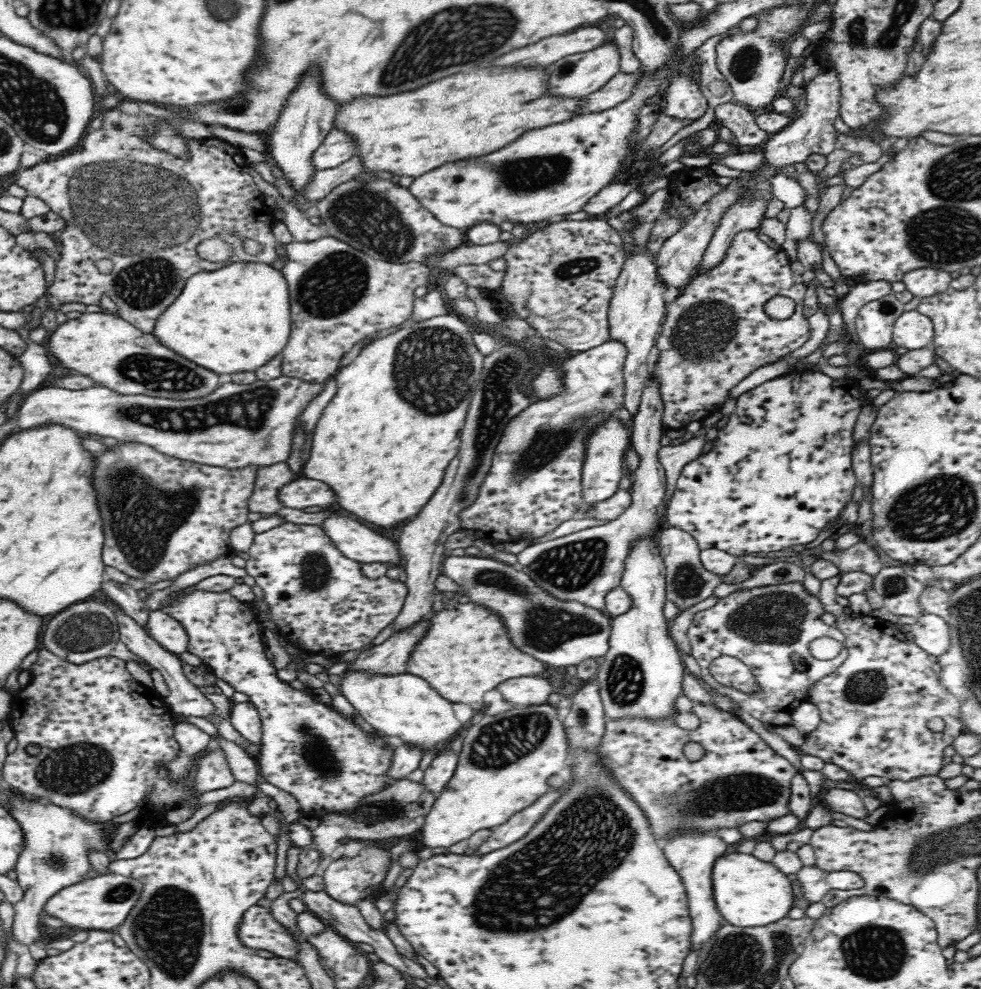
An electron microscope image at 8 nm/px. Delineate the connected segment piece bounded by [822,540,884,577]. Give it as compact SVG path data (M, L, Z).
M862 540L848 550L825 552L822 558L834 562L841 573L862 571L874 577L884 568L884 562L878 553Z

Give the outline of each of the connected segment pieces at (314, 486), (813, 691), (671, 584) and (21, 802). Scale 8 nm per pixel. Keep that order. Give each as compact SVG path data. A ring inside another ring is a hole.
M302 475L282 488L278 497L286 507L295 509L305 509L308 506L330 509L338 503L338 495L330 485Z
M836 575L821 582L817 598L823 612L832 614L836 628L845 636L843 643L848 647L848 656L834 673L814 681L807 690L807 700L819 710L818 726L805 735L804 742L797 750L801 754L818 756L828 764L836 764L848 772L852 781L861 782L868 776L880 776L887 780L903 780L910 782L922 776L936 776L944 768L944 750L952 745L957 736L962 734L964 723L958 710L958 701L940 682L939 675L934 672L930 655L922 650L912 638L906 637L896 624L871 617L847 614L836 601L836 588L842 576ZM936 716L945 721L942 732L932 732L926 724Z
M669 528L658 533L657 542L659 555L665 564L665 597L668 602L672 602L678 608L679 613L690 610L692 606L704 602L706 598L714 594L714 588L721 583L720 577L704 568L699 557L701 550L692 535L682 530Z
M11 792L9 794L15 804L15 810L10 813L18 819L26 839L26 848L15 870L25 896L20 903L14 905L15 915L9 928L9 936L29 948L41 940L41 932L44 928L42 913L47 900L64 888L78 884L82 876L92 870L87 852L92 847L103 851L104 842L100 839L100 829L108 822L90 824L83 818L75 816L68 808L60 808L45 801L25 800Z

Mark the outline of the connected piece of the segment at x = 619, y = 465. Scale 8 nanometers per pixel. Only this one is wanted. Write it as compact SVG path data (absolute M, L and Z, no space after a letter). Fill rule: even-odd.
M613 417L588 441L588 448L586 448L587 458L581 479L585 510L594 510L596 504L612 498L619 489L620 478L625 474L625 454L628 452L628 444L631 441L630 432L628 431L626 426L622 426L619 420Z

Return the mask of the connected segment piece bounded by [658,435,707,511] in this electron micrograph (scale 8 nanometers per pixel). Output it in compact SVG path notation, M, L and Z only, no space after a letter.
M695 435L691 440L685 441L678 446L668 445L660 448L658 452L660 463L665 469L666 490L662 499L662 507L665 511L676 490L676 484L682 468L696 460L707 442L707 436Z

